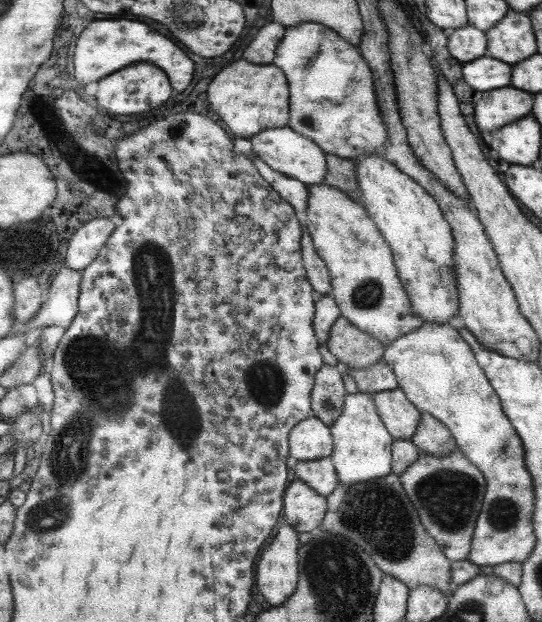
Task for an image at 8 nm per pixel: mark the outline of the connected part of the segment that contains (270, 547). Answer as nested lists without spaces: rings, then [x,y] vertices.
[[[284,523],[262,552],[257,584],[260,593],[272,606],[282,605],[296,591],[300,579],[298,549],[300,541],[296,529]]]

